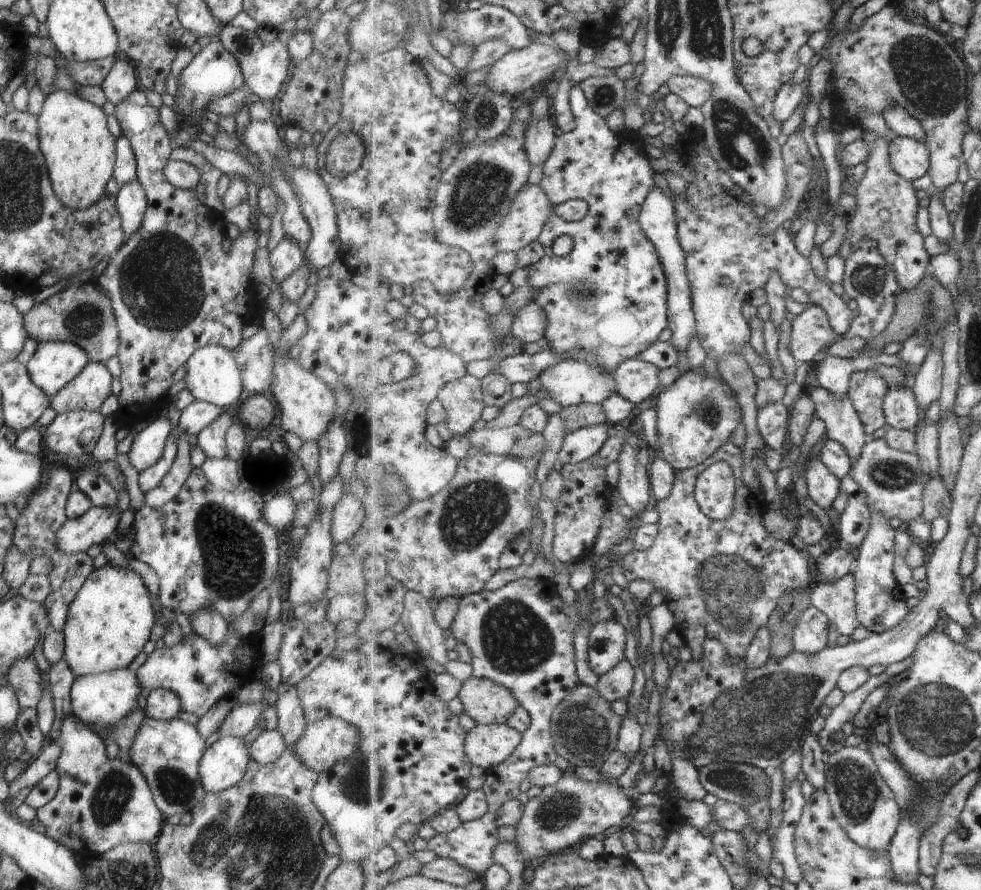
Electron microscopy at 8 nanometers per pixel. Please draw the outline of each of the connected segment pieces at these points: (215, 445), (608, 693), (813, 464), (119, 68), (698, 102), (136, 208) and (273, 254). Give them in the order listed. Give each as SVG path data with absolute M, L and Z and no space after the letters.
M221 411L196 434L196 444L201 448L206 458L220 459L226 457L224 434L231 426L231 416Z
M621 659L607 674L599 677L595 689L606 701L629 700L635 684L635 668L629 660Z
M813 457L810 463L805 463L802 470L806 480L810 498L823 510L829 510L839 496L841 488L840 478L837 478L829 467L820 459Z
M115 53L114 63L107 76L100 84L100 89L103 90L105 98L111 104L117 104L125 98L134 88L135 71L132 66L121 56Z
M672 76L667 82L671 93L680 96L689 106L701 108L712 95L712 84L696 76Z
M135 178L119 186L115 198L123 231L122 243L124 243L141 224L146 207L146 194L140 182Z
M287 236L276 242L275 247L268 252L268 264L272 277L281 282L299 265L304 264L304 251L297 241Z

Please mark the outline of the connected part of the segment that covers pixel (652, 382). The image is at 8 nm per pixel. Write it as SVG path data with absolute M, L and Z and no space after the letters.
M639 358L622 362L614 373L616 390L624 399L641 404L662 389L658 366Z

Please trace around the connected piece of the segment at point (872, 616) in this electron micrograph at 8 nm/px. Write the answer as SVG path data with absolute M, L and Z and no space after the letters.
M873 513L872 525L868 535L857 550L857 558L853 569L856 580L857 620L872 634L882 633L900 625L913 608L907 606L907 597L903 595L901 585L893 576L893 560L895 560L895 532L889 526L887 516Z

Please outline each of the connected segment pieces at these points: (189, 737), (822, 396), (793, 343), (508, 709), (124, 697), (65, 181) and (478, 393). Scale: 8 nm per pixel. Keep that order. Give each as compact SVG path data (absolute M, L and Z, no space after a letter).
M143 717L130 742L127 756L145 777L155 806L165 818L193 810L206 793L196 774L197 765L205 748L205 739L199 736L196 728L182 720L161 720Z
M820 385L809 388L811 400L815 403L816 414L826 425L828 439L839 441L852 458L852 464L861 456L865 443L869 442L857 409L846 394L835 398L829 390Z
M809 304L791 322L790 354L796 363L814 364L839 338L823 307Z
M473 676L464 682L459 696L463 710L472 716L479 725L504 725L508 724L510 718L519 708L520 702L514 694L506 687L489 679L480 679Z
M113 669L107 672L79 675L69 691L71 714L82 724L97 724L101 726L117 725L118 720L130 710L142 704L143 688L138 685L135 672L127 669Z
M57 89L44 98L41 111L36 116L38 145L44 156L50 185L63 206L83 210L97 202L105 192L105 184L111 178L114 167L114 140L105 123L106 115L98 106L81 100L75 93Z
M466 374L447 383L438 398L446 408L446 425L453 436L469 433L476 428L475 422L481 421L481 412L486 404L480 378Z

